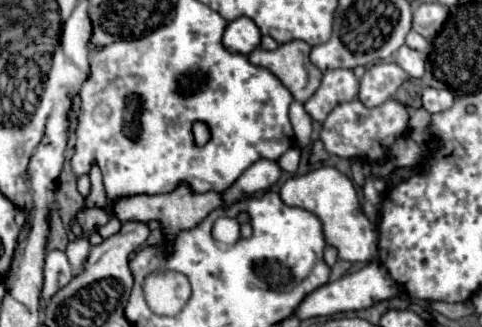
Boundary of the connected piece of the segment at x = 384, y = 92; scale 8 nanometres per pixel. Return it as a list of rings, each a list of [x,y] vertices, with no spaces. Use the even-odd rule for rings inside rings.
[[[375,63],[365,71],[359,87],[359,101],[365,107],[377,107],[389,101],[401,83],[407,79],[407,73],[395,63]]]

